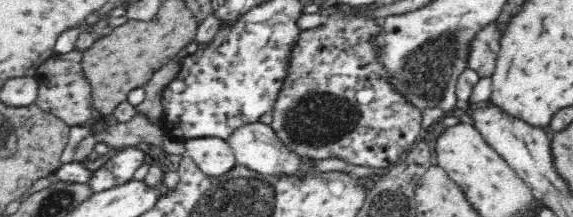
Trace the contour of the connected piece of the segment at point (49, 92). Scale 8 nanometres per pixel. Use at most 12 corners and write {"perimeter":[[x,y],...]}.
{"perimeter":[[82,52],[40,65],[35,104],[69,126],[94,115]]}

